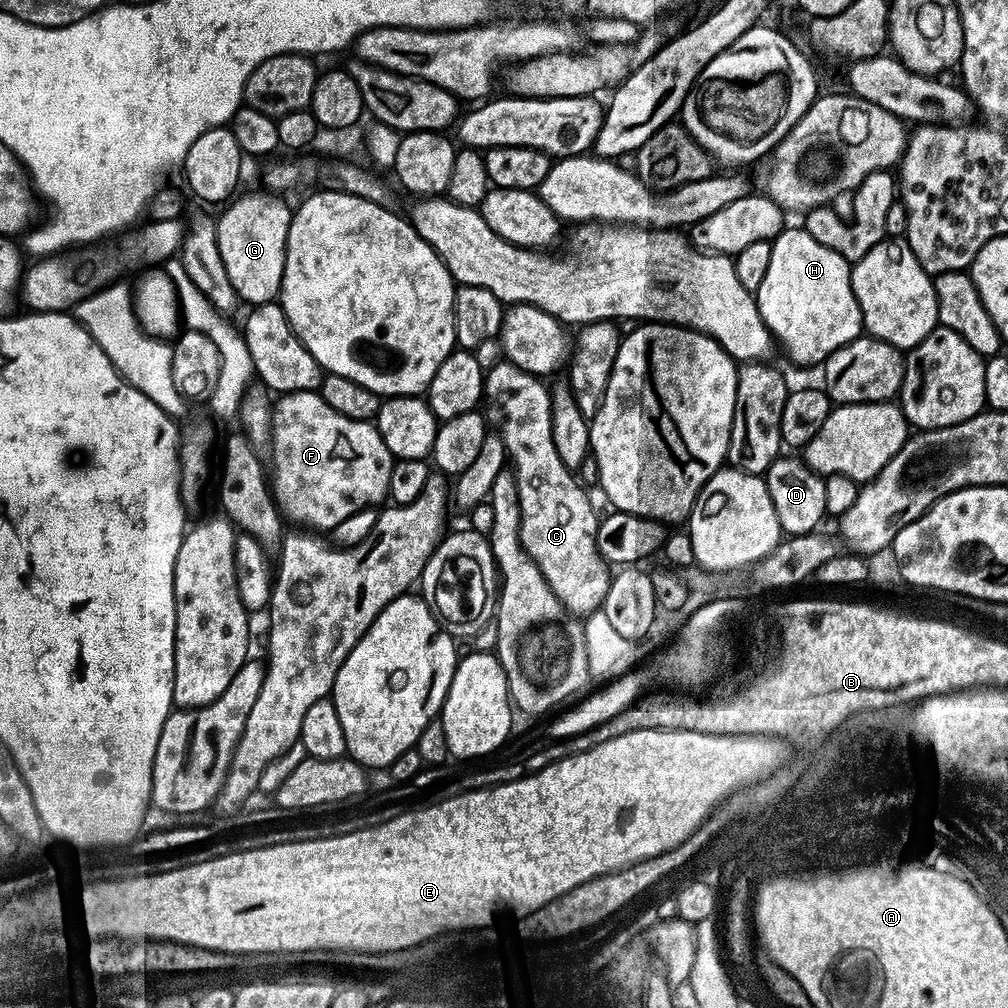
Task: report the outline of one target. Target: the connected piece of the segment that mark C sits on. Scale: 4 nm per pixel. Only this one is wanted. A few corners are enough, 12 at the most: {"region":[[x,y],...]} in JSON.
{"region":[[499,363],[482,404],[516,477],[520,545],[577,618],[613,578],[552,393]]}

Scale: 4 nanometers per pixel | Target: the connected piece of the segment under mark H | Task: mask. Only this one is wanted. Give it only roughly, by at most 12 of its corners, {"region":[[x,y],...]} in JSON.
{"region":[[803,227],[754,294],[773,341],[823,365],[862,335],[852,264]]}

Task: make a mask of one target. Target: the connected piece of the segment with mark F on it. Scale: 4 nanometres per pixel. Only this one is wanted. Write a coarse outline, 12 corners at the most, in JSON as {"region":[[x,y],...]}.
{"region":[[319,391],[275,401],[279,507],[331,530],[389,499],[375,423]]}

